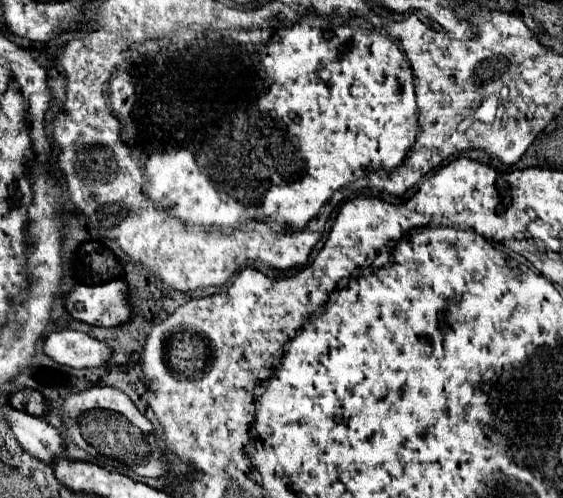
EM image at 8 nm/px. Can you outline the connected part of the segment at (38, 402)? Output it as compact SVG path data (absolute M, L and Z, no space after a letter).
M22 389L10 397L10 405L18 411L26 411L34 417L44 417L48 413L48 403L42 393L34 389Z

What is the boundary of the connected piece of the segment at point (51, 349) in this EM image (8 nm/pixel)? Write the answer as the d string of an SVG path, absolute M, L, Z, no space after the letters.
M56 331L46 337L44 353L60 365L68 367L102 367L108 363L112 349L86 333Z

